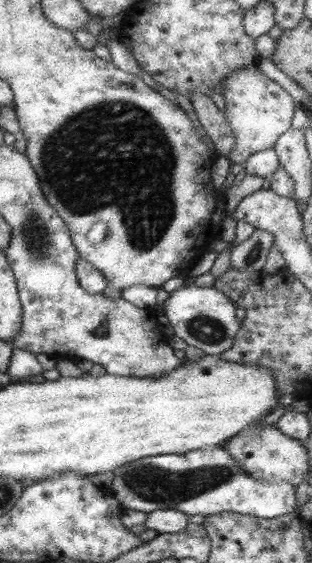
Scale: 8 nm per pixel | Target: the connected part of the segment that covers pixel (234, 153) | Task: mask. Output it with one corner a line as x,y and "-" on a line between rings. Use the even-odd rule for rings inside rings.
258,67
228,72
221,81
220,94
224,97
226,105
226,125
236,141
229,155
224,155
230,165
242,165
250,154
273,148
280,135
290,130
290,119
295,107
290,92
258,72

